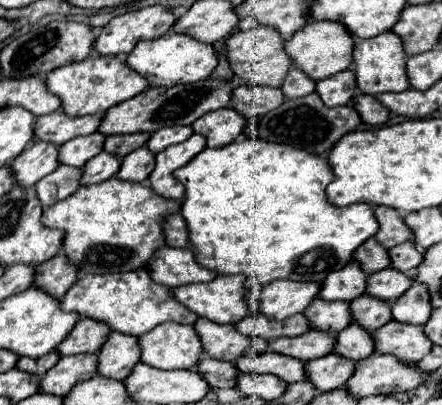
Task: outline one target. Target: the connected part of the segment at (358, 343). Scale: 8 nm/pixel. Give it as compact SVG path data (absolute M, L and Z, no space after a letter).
M351 322L345 330L337 334L333 352L345 358L351 358L355 362L369 358L373 354L373 336L365 332L365 328L361 328L359 324Z

